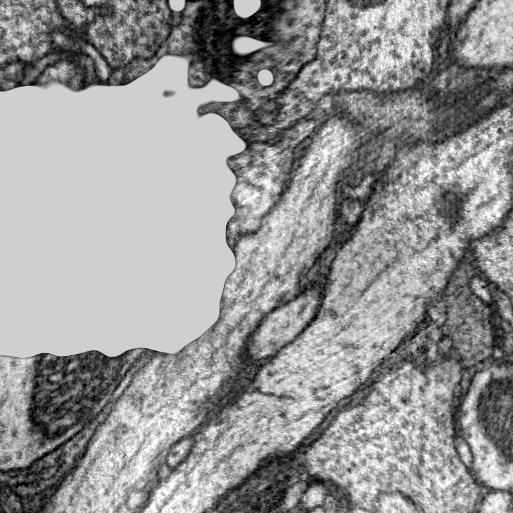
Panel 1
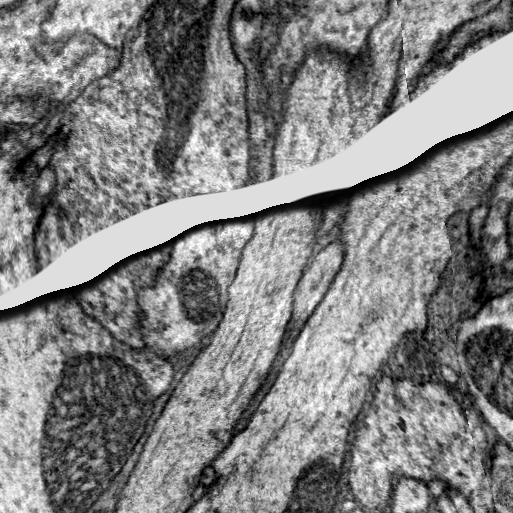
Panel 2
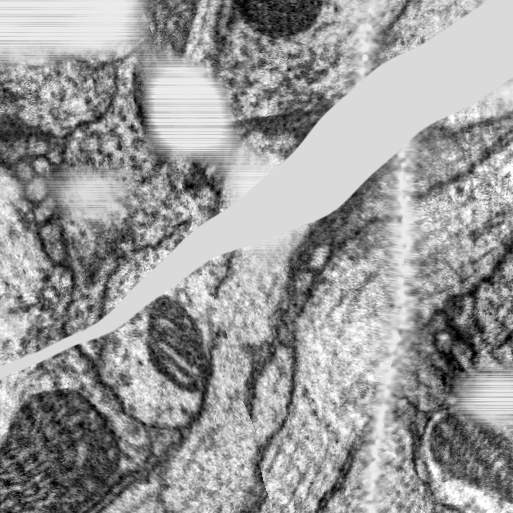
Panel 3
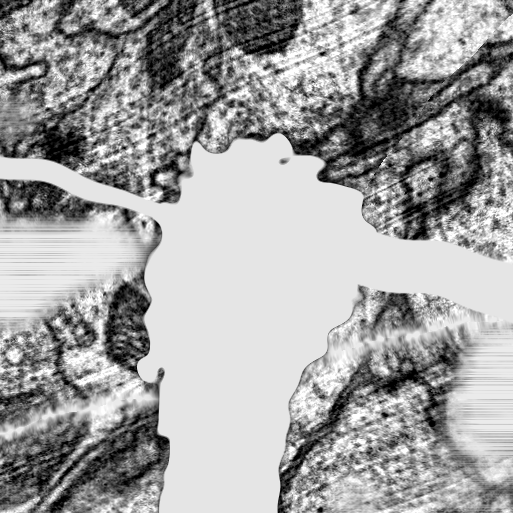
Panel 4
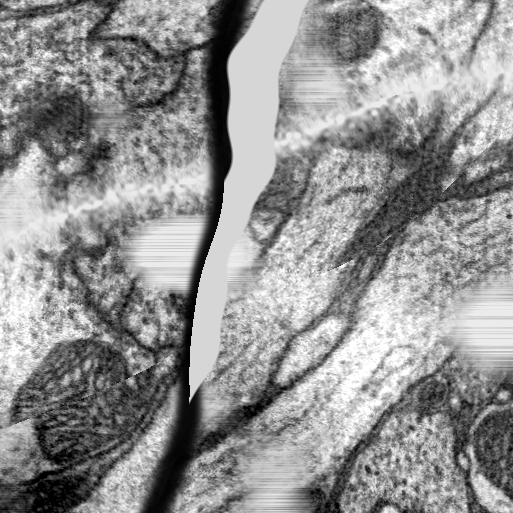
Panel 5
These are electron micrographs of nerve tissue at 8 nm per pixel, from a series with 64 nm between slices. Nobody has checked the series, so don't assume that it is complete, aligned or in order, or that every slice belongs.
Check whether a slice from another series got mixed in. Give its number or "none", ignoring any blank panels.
none

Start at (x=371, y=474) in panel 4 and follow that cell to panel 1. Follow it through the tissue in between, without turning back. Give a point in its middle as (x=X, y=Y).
(x=403, y=442)

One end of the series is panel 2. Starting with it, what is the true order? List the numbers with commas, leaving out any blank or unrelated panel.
2, 5, 3, 1, 4

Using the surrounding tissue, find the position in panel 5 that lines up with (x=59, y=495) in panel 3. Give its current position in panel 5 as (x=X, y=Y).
(x=105, y=417)

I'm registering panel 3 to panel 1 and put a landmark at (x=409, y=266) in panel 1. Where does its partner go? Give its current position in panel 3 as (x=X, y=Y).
(x=371, y=338)

